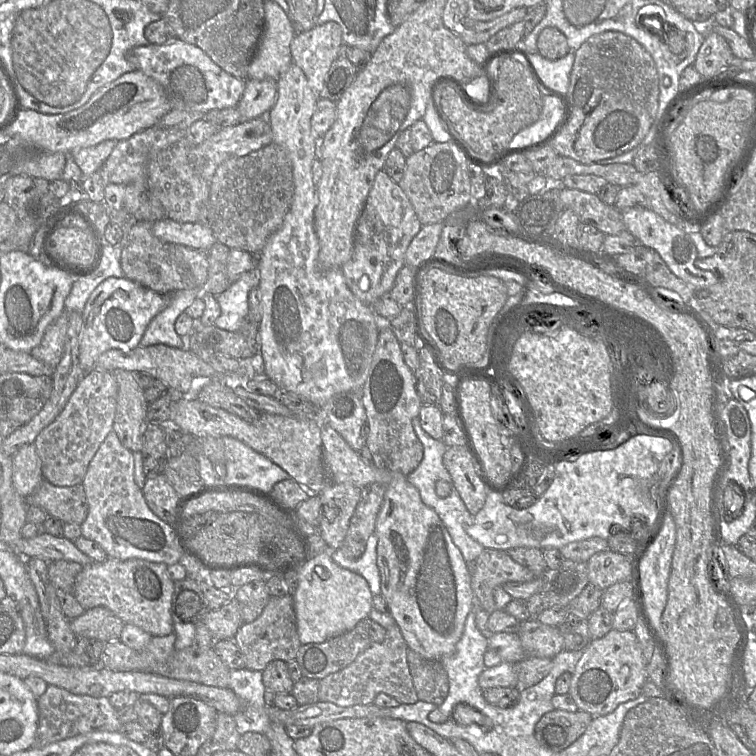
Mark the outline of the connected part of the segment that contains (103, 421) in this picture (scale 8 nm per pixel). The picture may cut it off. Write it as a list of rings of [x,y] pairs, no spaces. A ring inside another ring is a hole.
[[[93,369],[85,373],[64,409],[34,441],[45,480],[56,486],[82,483],[90,461],[113,430],[117,397],[118,384],[112,372]]]

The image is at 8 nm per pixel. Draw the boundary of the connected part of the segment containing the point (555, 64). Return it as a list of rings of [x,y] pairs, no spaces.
[[[570,51],[566,56],[558,60],[549,60],[538,52],[528,54],[539,82],[546,88],[555,91],[554,94],[563,96],[567,94],[570,84],[570,73],[575,60],[575,51]]]

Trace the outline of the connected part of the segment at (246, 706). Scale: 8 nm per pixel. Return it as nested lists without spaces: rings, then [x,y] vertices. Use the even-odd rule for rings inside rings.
[[[246,668],[230,670],[228,688],[242,702],[242,712],[233,716],[239,734],[265,734],[272,722],[266,713],[262,672]]]

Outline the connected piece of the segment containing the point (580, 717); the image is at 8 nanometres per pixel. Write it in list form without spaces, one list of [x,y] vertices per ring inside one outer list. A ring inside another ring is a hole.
[[[554,709],[545,713],[534,728],[537,742],[552,752],[561,752],[575,742],[588,728],[593,716],[585,711]]]

